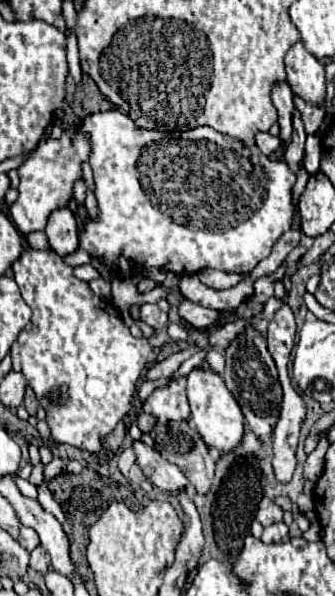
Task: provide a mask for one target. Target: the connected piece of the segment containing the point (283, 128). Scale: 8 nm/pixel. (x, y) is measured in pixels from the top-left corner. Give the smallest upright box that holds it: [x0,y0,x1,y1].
[272,84,294,144]

